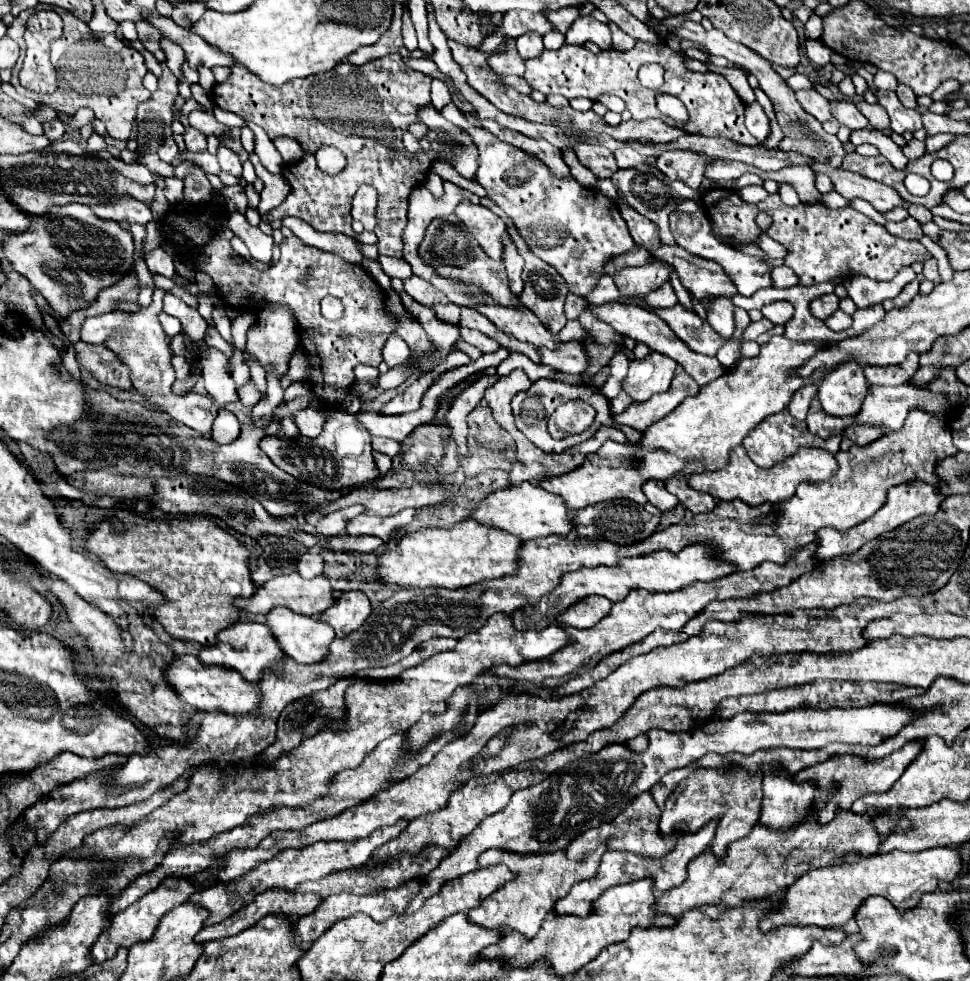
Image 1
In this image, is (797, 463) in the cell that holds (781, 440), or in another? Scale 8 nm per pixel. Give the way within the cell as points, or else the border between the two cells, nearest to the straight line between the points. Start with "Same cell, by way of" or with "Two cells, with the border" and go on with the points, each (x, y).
Two cells, with the border (742, 445), (746, 449), (750, 460), (764, 468), (773, 466), (777, 461), (782, 461), (788, 456), (792, 456), (799, 447), (816, 447), (835, 453)

